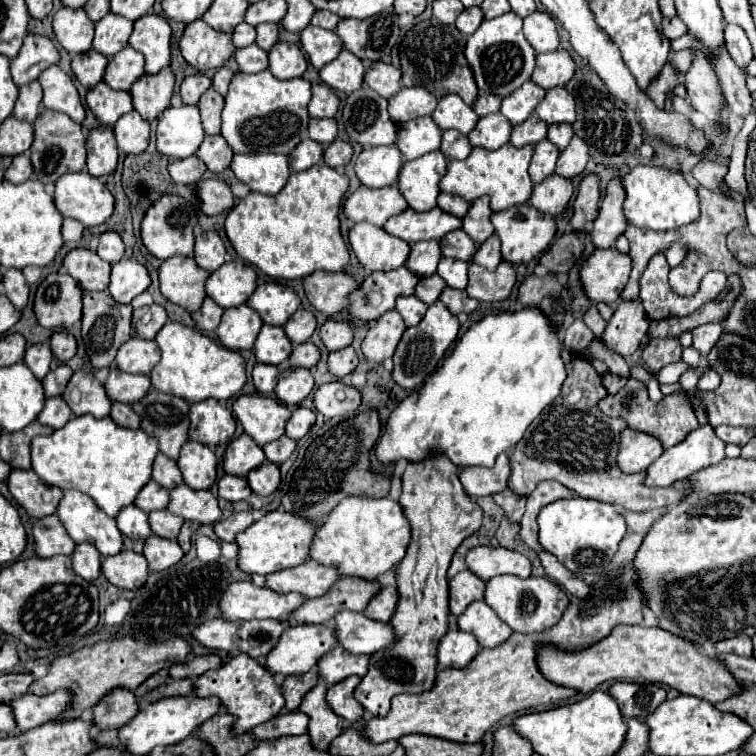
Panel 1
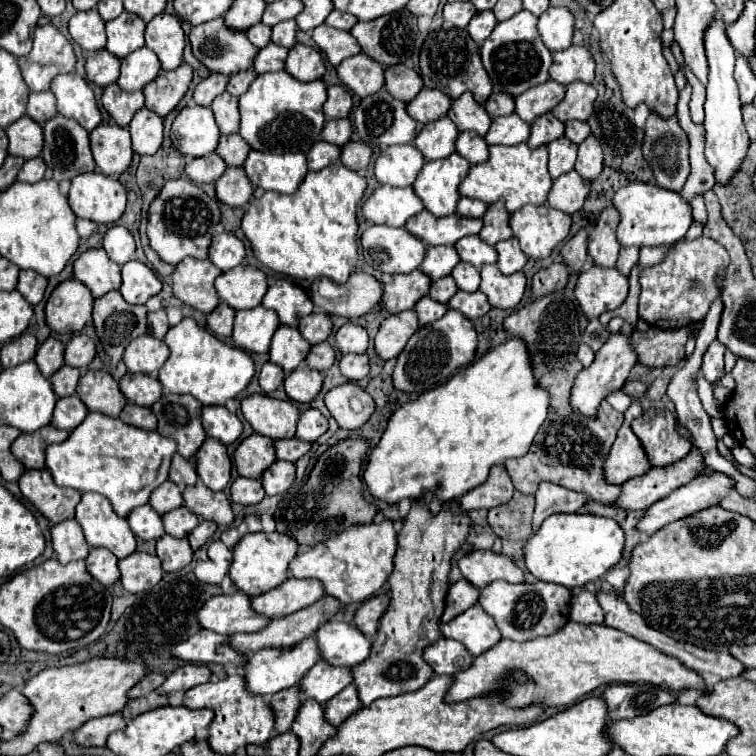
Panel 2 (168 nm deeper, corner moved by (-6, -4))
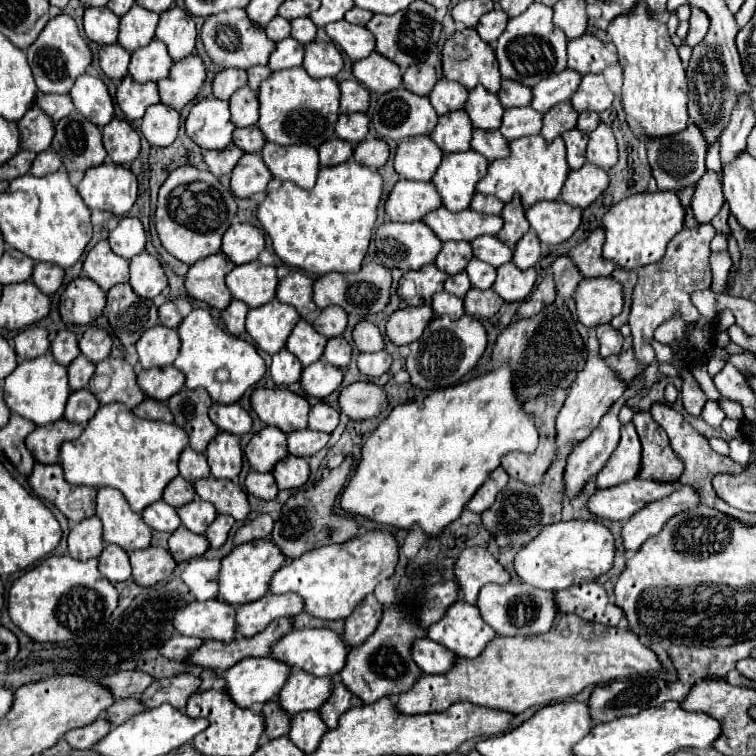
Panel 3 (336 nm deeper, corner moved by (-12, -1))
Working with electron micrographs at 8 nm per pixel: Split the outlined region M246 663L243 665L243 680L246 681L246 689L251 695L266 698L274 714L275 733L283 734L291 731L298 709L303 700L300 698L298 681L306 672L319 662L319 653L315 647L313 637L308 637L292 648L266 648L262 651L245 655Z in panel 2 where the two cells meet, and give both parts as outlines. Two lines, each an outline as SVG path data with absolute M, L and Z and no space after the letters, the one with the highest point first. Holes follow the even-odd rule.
M313 637L302 640L292 648L266 648L245 657L243 680L246 681L246 689L251 695L265 698L297 685L302 676L320 660Z
M294 685L290 689L271 694L266 701L274 714L275 733L283 734L291 731L298 709L303 702L300 698L299 686Z

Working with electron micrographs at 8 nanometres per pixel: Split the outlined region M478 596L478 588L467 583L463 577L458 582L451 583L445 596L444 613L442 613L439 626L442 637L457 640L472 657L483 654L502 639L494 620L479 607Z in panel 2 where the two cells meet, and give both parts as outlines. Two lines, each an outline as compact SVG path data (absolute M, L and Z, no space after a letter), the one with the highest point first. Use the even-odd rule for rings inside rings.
M462 577L458 582L449 585L445 596L444 613L441 623L447 623L452 618L462 614L468 608L478 603L479 591Z
M478 603L439 626L442 637L457 640L471 654L479 656L500 642L502 635L491 616Z

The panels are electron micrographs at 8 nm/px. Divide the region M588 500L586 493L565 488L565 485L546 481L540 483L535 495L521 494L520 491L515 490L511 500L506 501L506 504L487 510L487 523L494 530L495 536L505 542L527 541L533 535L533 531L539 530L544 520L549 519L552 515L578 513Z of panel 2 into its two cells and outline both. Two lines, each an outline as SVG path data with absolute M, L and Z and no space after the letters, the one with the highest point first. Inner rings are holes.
M555 482L540 483L535 492L533 531L537 531L544 520L552 515L575 514L588 502L586 493L565 488Z
M515 490L506 504L487 510L487 523L497 538L506 541L527 541L533 535L535 495Z

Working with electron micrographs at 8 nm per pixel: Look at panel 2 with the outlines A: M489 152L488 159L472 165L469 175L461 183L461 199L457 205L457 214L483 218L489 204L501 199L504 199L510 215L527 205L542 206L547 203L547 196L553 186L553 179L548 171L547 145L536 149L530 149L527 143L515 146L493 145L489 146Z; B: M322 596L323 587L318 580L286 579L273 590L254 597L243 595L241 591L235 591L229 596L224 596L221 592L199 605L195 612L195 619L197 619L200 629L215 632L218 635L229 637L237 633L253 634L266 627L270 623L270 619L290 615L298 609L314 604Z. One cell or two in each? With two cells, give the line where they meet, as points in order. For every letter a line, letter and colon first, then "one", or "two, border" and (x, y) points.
A: two, border (461, 197), (481, 199), (488, 205)
B: two, border (250, 597), (249, 607), (256, 614), (264, 615), (269, 619)

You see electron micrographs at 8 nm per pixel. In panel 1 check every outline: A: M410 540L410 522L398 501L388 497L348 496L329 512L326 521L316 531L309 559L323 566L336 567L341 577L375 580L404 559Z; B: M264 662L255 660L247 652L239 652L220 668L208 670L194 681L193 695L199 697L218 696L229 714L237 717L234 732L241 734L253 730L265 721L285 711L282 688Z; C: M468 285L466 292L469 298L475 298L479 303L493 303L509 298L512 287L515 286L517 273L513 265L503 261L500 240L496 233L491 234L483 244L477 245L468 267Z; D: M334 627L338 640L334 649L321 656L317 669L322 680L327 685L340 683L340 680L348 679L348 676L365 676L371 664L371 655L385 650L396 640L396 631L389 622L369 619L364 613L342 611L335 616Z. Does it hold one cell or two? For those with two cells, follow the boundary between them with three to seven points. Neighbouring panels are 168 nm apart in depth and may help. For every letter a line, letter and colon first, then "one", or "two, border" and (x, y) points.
A: one
B: one
C: two, border (503, 261), (491, 269), (470, 263)
D: two, border (338, 643), (347, 651), (355, 654), (366, 653), (370, 655)

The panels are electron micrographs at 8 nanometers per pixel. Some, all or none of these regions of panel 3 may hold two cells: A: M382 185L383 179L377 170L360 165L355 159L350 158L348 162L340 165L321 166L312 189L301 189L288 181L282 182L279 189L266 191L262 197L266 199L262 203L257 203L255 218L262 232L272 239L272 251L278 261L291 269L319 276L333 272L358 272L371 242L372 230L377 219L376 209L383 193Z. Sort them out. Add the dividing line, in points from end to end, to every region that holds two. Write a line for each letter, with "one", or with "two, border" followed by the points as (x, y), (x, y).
A: one

